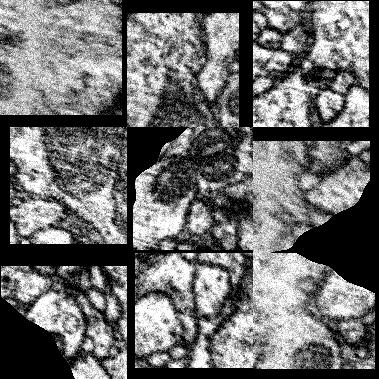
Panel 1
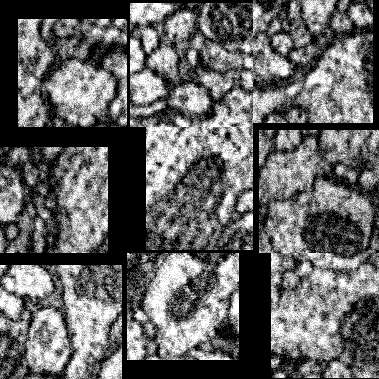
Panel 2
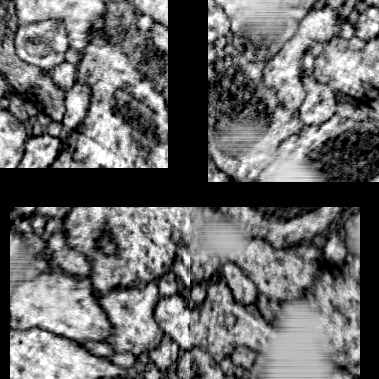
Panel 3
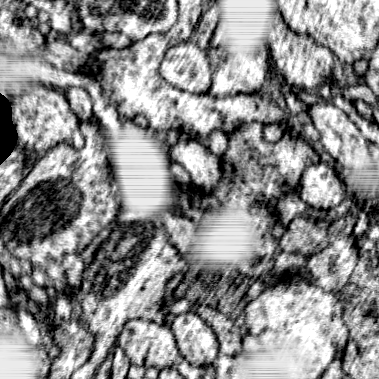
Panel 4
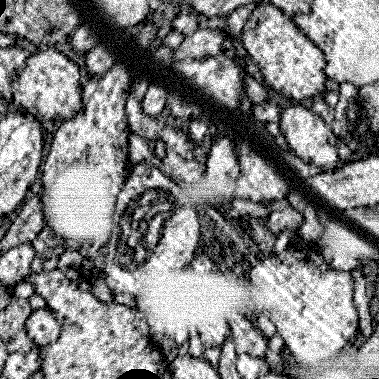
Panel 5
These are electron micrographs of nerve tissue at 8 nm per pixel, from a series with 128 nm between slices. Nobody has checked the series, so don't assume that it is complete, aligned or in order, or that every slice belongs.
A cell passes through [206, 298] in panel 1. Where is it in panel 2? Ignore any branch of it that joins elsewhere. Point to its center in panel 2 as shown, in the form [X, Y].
[145, 88]

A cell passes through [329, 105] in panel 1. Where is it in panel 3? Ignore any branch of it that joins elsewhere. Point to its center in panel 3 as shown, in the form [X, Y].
[244, 290]

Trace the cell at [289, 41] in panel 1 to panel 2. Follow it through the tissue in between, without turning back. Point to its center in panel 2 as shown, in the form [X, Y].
[299, 57]

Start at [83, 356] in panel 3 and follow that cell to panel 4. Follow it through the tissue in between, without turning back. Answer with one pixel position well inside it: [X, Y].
[347, 16]

